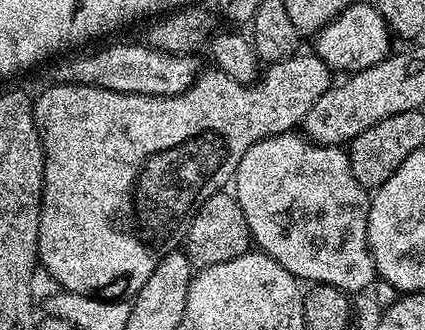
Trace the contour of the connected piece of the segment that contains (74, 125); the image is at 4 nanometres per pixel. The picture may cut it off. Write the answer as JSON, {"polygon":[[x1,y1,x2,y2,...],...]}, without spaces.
{"polygon":[[297,54,290,56,284,61,271,63,259,75,258,79,252,84,241,84,236,82,236,78,232,78,228,74,217,70,203,71,195,80,194,84,188,90,184,90,184,94,176,94,175,96,141,96,140,94,124,94,123,92,113,92,112,90,104,90,96,86,88,86,87,84,59,84,51,83,51,88,43,90,34,100,34,121,38,127,38,134,42,137,42,153,44,154,44,186,42,187,42,213,40,214,40,230,38,231,38,259,41,267,46,267,46,272,55,280,59,289,67,292,75,292,76,294,84,294,85,296,97,296,104,300,120,300,123,298,133,298,137,296,139,290,144,286,144,282,148,282,148,278,152,278,152,270,156,270,156,266,160,266,160,262,170,252,175,251,185,241,186,231,190,228,192,218,196,214,196,210,200,210,200,206,204,206,204,202,208,202,208,198,212,198,212,194,223,191,235,178,235,173,240,166,240,158,244,158,244,154,248,154,248,150,256,142,268,139,269,136,279,136,282,132,288,132,297,129,301,125,302,120,308,114,308,110,312,110,312,106,316,102,316,98,320,98,332,86,332,69,325,64,320,57,313,54]]}

